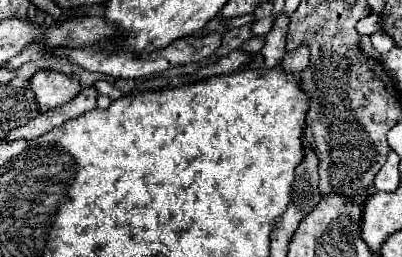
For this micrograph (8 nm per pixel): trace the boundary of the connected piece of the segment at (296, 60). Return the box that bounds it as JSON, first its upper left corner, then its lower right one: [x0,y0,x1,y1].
[283,45,309,73]

